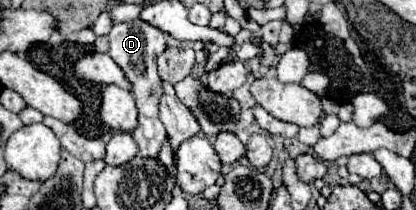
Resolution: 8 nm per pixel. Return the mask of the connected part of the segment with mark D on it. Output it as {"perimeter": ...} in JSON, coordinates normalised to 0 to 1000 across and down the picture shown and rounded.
{"perimeter":[[[341,95],[274,114],[274,133],[264,143],[260,171],[264,171],[260,257],[303,343],[303,371],[322,400],[317,438],[327,457],[327,505],[332,505],[332,610],[317,629],[317,657],[327,667],[332,705],[337,705],[332,743],[375,752],[389,705],[389,676],[399,667],[399,619],[389,610],[389,581],[380,562],[380,476],[389,448],[389,410],[385,410],[389,381],[375,333],[375,276],[399,229],[399,181],[380,133],[370,133]]]}

